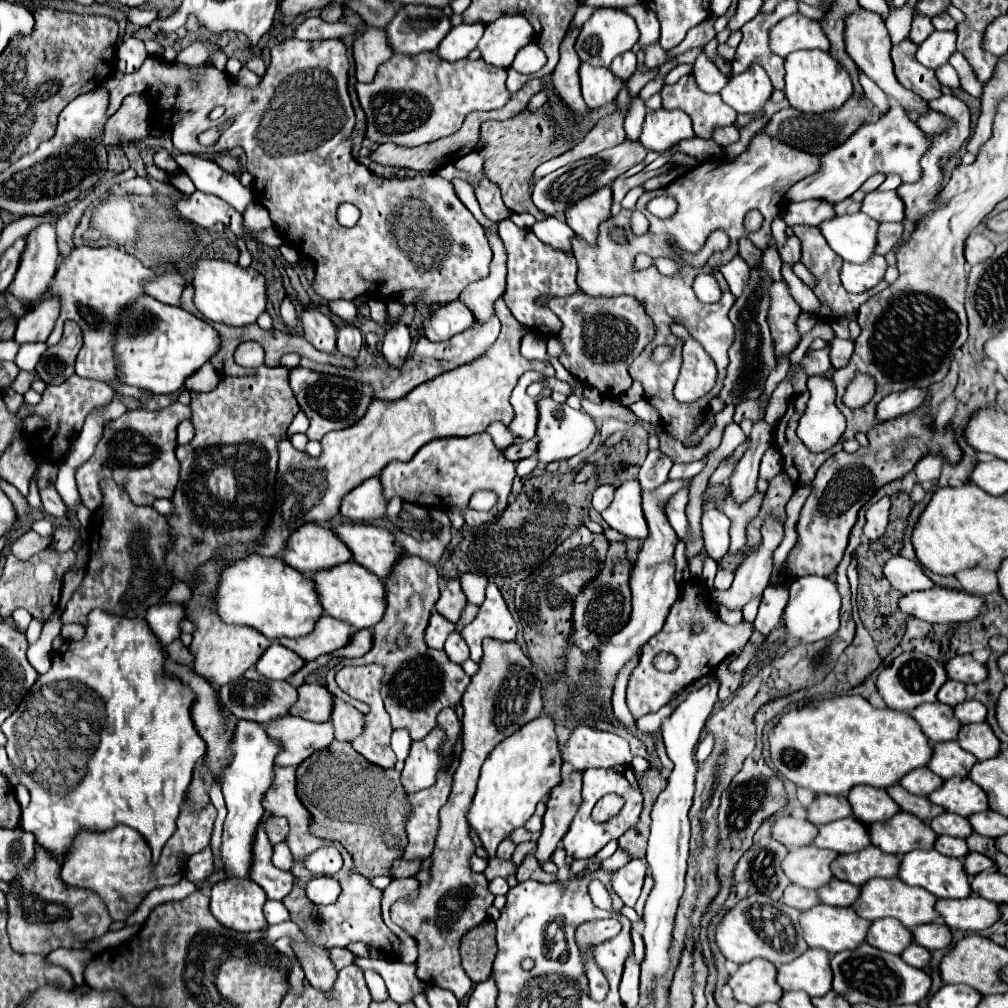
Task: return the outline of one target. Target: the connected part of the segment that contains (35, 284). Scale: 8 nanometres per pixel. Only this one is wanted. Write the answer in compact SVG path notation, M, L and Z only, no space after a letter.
M43 222L25 236L25 252L21 256L15 280L7 288L17 300L37 300L51 284L57 270L57 230L55 222Z

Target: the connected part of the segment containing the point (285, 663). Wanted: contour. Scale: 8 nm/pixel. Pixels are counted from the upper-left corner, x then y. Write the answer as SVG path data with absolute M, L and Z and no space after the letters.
M271 642L271 646L263 652L261 660L255 664L255 670L271 680L287 680L291 674L295 674L305 662L299 660L299 656L285 646Z

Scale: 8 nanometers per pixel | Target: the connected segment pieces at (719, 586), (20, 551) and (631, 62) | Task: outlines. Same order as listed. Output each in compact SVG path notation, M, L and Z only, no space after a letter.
M719 568L717 576L715 576L715 590L727 590L731 586L731 582L733 582L733 572Z
M29 530L29 532L25 532L21 538L17 538L17 540L11 544L11 552L13 552L15 556L19 556L21 560L27 560L27 558L31 558L33 554L45 550L49 544L51 544L51 536L39 536L37 532Z
M625 52L621 56L617 56L613 62L611 62L610 69L615 74L619 76L621 80L627 80L635 72L635 64L637 64L637 58L633 52Z

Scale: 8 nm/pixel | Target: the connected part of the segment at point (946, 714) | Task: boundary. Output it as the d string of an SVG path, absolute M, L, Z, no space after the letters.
M941 702L921 704L911 712L911 716L919 722L921 730L929 736L931 742L945 742L945 740L957 740L959 722L953 716L953 708Z

